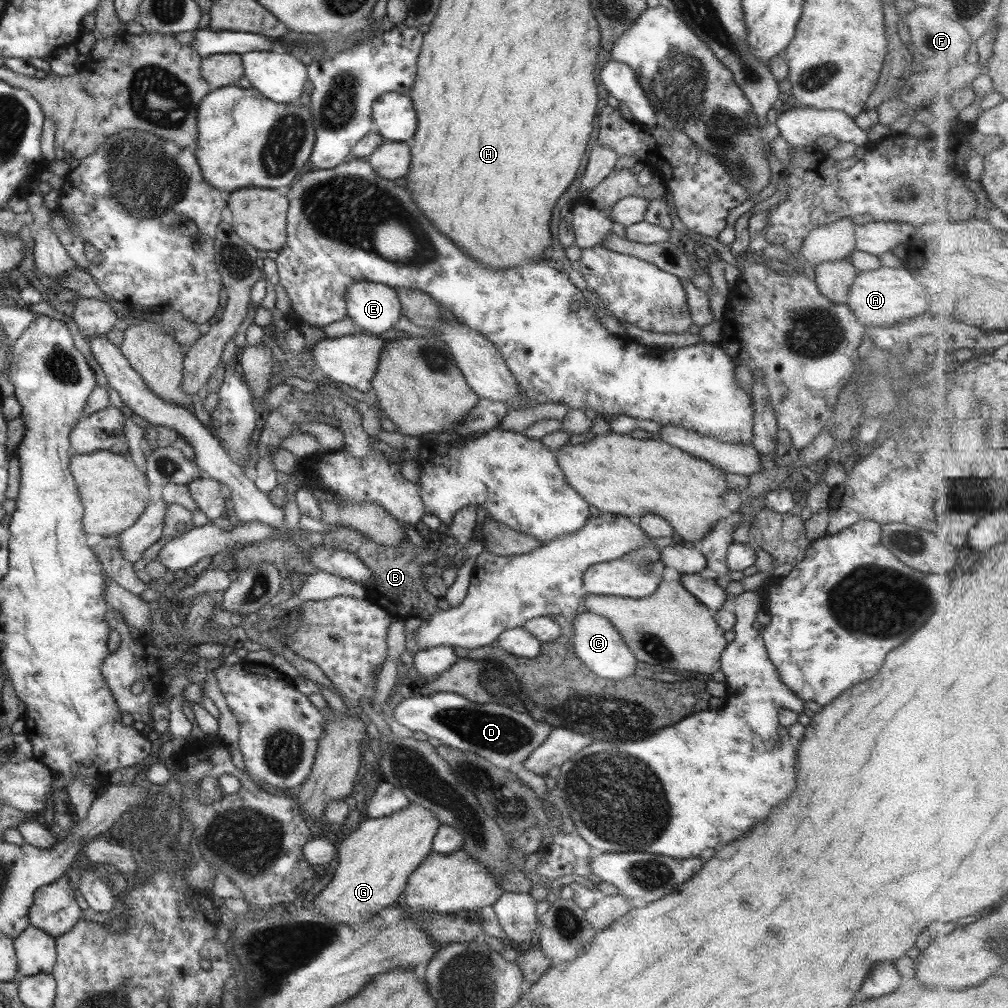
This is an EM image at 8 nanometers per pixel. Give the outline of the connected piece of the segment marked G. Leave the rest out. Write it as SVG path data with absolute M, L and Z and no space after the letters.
M410 803L391 816L365 818L337 846L337 866L332 879L313 898L315 909L339 924L358 925L371 914L393 905L403 892L407 877L432 850L432 836L439 826L425 808Z

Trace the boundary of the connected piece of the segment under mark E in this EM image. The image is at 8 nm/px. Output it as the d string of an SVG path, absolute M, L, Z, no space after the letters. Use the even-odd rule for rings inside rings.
M354 282L344 292L346 316L356 328L379 336L397 325L400 302L396 290L381 283Z

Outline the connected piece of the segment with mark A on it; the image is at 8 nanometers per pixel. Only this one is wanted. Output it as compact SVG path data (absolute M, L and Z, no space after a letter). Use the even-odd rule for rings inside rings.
M880 266L872 271L858 271L849 287L847 306L865 328L891 326L905 318L927 313L927 290L923 290L905 266Z

